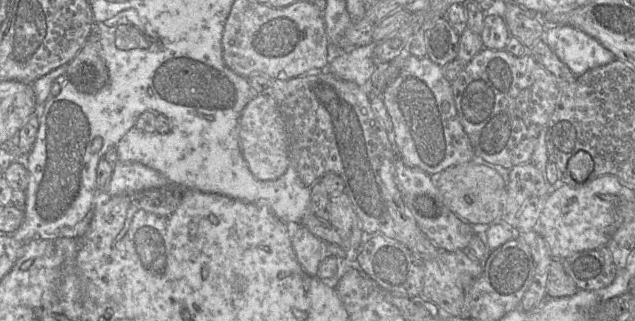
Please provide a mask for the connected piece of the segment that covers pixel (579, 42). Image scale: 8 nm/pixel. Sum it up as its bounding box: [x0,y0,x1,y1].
[541,25,615,76]

